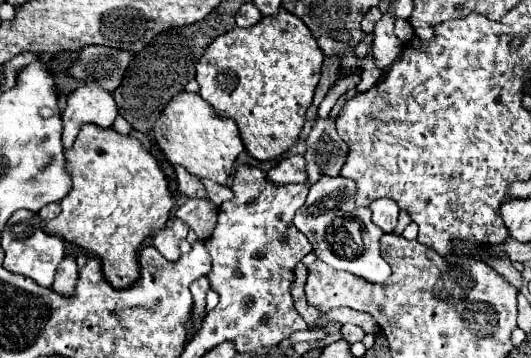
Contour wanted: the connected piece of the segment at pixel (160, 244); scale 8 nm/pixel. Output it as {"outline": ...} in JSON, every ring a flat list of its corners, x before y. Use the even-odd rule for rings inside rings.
{"outline":[[172,219,166,229,154,233,154,247,168,259,176,261,180,257,180,243,186,239,188,227,180,219]]}

